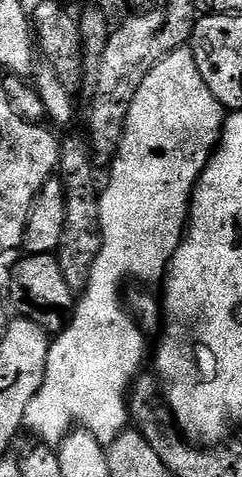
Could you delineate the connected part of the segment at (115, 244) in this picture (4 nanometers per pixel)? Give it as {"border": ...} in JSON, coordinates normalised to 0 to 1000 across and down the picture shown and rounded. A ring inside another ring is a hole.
{"border":[[[793,105],[707,109],[591,161],[574,195],[558,195],[533,216],[500,310],[446,352],[450,386],[438,392],[430,386],[417,400],[417,520],[376,564],[376,589],[318,629],[281,690],[207,717],[178,807],[128,849],[112,849],[103,895],[136,901],[169,918],[157,922],[174,931],[248,931],[314,891],[372,904],[426,933],[446,933],[471,929],[537,893],[529,832],[541,805],[591,778],[583,767],[599,761],[607,702],[525,650],[508,618],[500,627],[500,600],[517,585],[678,587],[698,549],[723,539],[781,474],[798,398],[880,319],[897,314],[934,247],[934,226],[917,224],[872,187],[855,187],[855,170],[822,161]]]}

